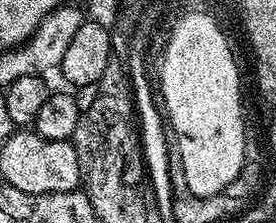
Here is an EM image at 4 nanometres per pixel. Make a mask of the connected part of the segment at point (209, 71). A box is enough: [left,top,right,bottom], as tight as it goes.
[159,18,247,196]

